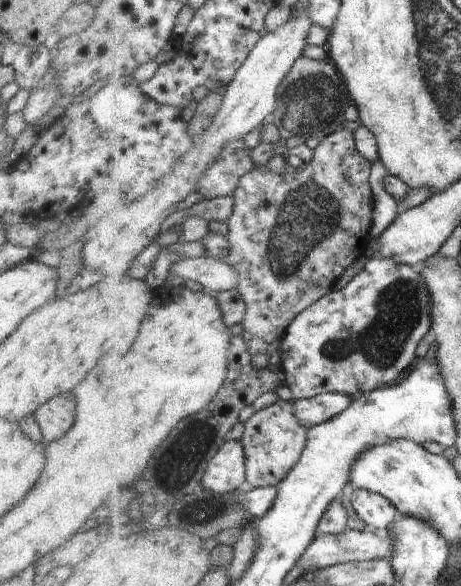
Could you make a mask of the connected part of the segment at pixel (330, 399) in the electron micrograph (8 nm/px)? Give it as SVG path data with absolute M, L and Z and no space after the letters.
M323 393L312 399L293 402L296 404L297 416L306 427L311 428L344 413L355 402L355 397L343 393Z

